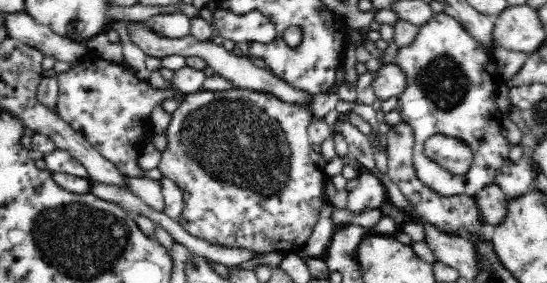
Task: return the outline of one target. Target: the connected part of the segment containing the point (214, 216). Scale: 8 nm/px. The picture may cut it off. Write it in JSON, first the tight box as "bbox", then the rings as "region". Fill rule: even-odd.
{"bbox":[158,89,329,253],"region":[[[250,89],[230,90],[229,92],[201,91],[188,94],[185,102],[180,104],[176,112],[172,114],[172,122],[166,132],[168,145],[162,152],[162,159],[158,165],[164,177],[171,180],[183,193],[183,214],[180,216],[180,224],[190,234],[208,241],[210,244],[217,244],[224,248],[244,248],[253,253],[288,252],[302,247],[308,242],[313,228],[316,226],[318,217],[325,208],[323,200],[329,177],[320,166],[310,158],[310,148],[313,143],[307,133],[309,125],[314,116],[307,106],[293,104],[281,100],[270,92],[258,92]]]}

